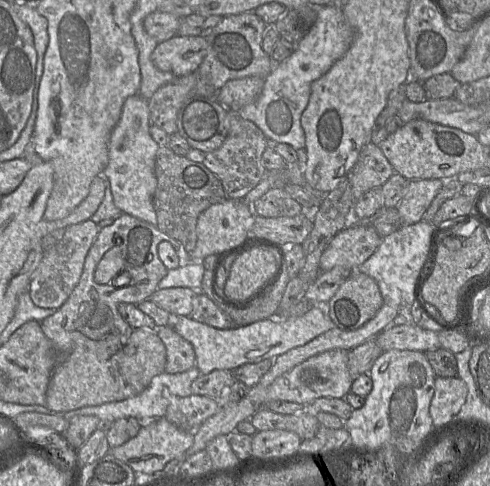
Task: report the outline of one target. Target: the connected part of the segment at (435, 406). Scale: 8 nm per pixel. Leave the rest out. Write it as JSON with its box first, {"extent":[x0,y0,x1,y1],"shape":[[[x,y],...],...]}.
{"extent":[429,376,467,428],"shape":[[[436,376],[434,395],[429,406],[433,425],[442,428],[461,410],[467,397],[467,386],[459,377]]]}

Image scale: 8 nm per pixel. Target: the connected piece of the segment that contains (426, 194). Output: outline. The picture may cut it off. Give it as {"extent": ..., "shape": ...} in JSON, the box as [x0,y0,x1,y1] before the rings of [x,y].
{"extent":[397,179,443,225],"shape":[[[441,179],[410,180],[407,192],[397,206],[403,225],[411,225],[423,219],[443,184]]]}

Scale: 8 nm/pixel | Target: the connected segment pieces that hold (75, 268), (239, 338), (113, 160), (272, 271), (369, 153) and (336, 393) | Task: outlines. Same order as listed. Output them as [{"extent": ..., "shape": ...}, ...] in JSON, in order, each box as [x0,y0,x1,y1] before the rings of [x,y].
[{"extent":[29,219,98,309],"shape":[[[88,219],[67,227],[63,238],[45,249],[44,256],[29,282],[29,294],[36,306],[59,309],[66,302],[80,280],[85,258],[98,232],[97,224]]]},{"extent":[169,302,336,374],"shape":[[[329,302],[313,304],[307,313],[296,318],[265,319],[231,329],[217,329],[197,322],[190,317],[178,315],[170,315],[169,326],[192,344],[196,357],[195,366],[201,374],[208,374],[213,370],[220,369],[232,371],[244,364],[275,359],[290,349],[303,346],[317,336],[336,327],[329,315]]]},{"extent":[103,93,160,226],"shape":[[[138,93],[128,97],[122,106],[120,119],[110,135],[109,161],[103,175],[110,184],[113,202],[120,211],[156,226],[153,196],[157,187],[156,154],[160,146],[149,133],[150,125],[148,101]]]},{"extent":[225,248,279,304],"shape":[[[254,248],[235,260],[225,283],[225,294],[245,304],[276,275],[279,255],[273,249]]]},{"extent":[348,142,395,206],"shape":[[[368,142],[361,150],[358,160],[348,173],[354,196],[354,206],[361,196],[382,185],[395,173],[378,145]]]},{"extent":[265,349,353,405],"shape":[[[332,349],[312,356],[298,364],[276,378],[268,387],[265,405],[276,400],[307,405],[320,397],[345,398],[351,392],[350,389],[353,383],[348,370],[348,355],[348,350]]]}]

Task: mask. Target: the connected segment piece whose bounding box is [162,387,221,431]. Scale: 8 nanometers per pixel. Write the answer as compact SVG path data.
M168 387L163 388L162 396L168 400L164 417L185 431L195 431L221 408L220 400L195 394L179 397L172 395Z

